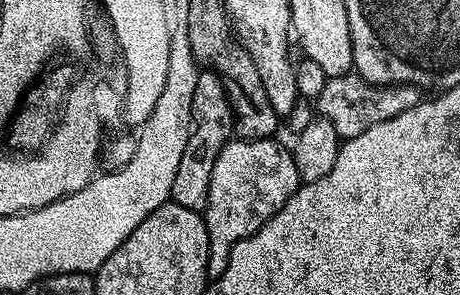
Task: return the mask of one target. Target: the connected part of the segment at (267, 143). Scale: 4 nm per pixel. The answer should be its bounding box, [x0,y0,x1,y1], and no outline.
[204,137,300,279]

